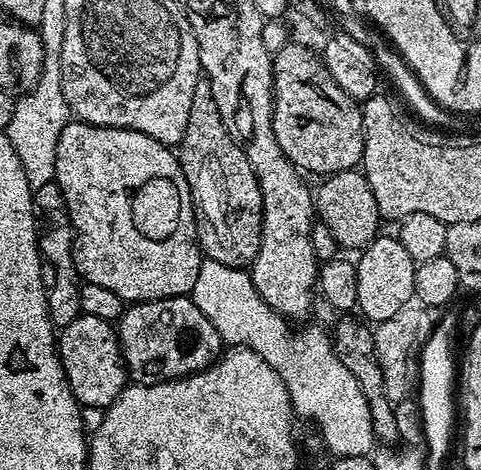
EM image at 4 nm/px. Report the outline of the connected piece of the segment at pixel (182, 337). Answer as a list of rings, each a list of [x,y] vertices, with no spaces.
[[[190,296],[127,305],[116,329],[129,381],[140,386],[173,382],[176,378],[197,374],[199,370],[214,365],[224,350],[220,332],[216,332],[212,320],[196,308]]]

